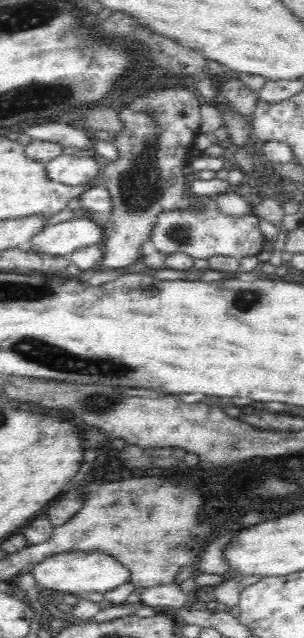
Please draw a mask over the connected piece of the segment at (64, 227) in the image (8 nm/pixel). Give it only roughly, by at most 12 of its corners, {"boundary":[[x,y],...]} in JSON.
{"boundary":[[79,216],[49,224],[25,245],[69,257],[102,245],[102,226]]}

